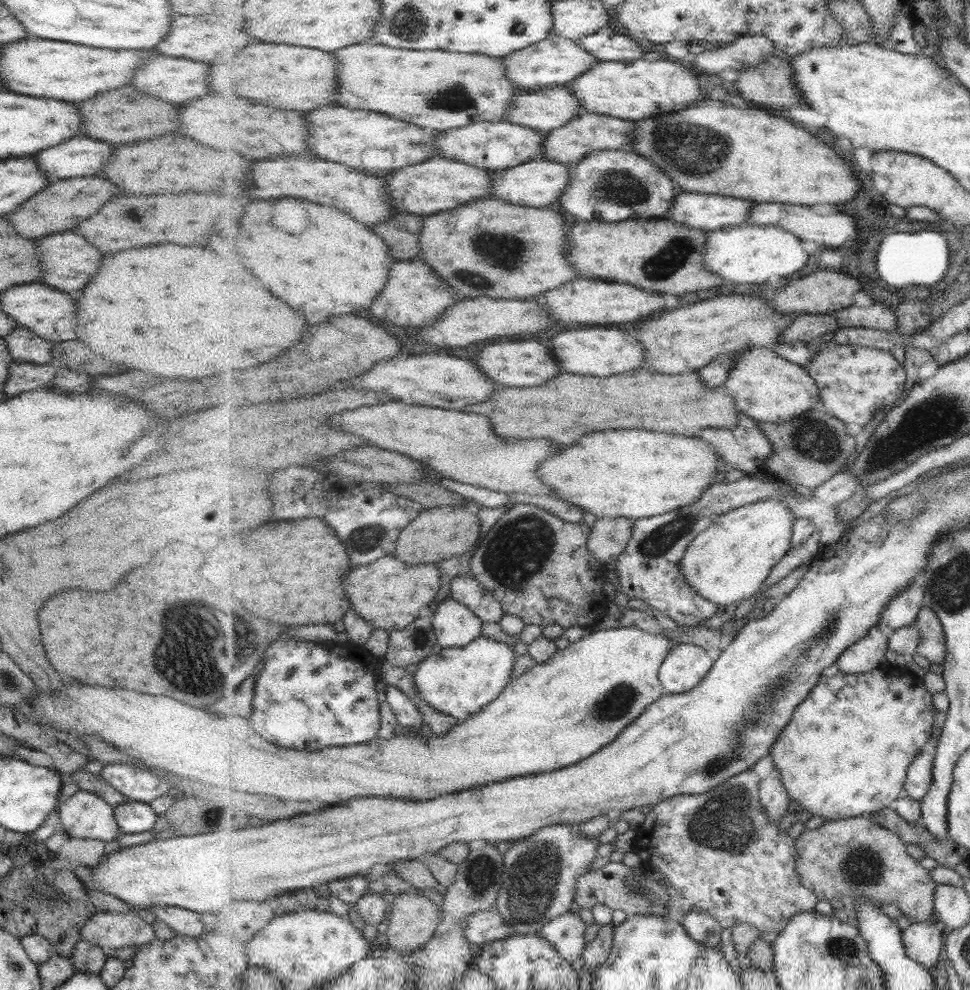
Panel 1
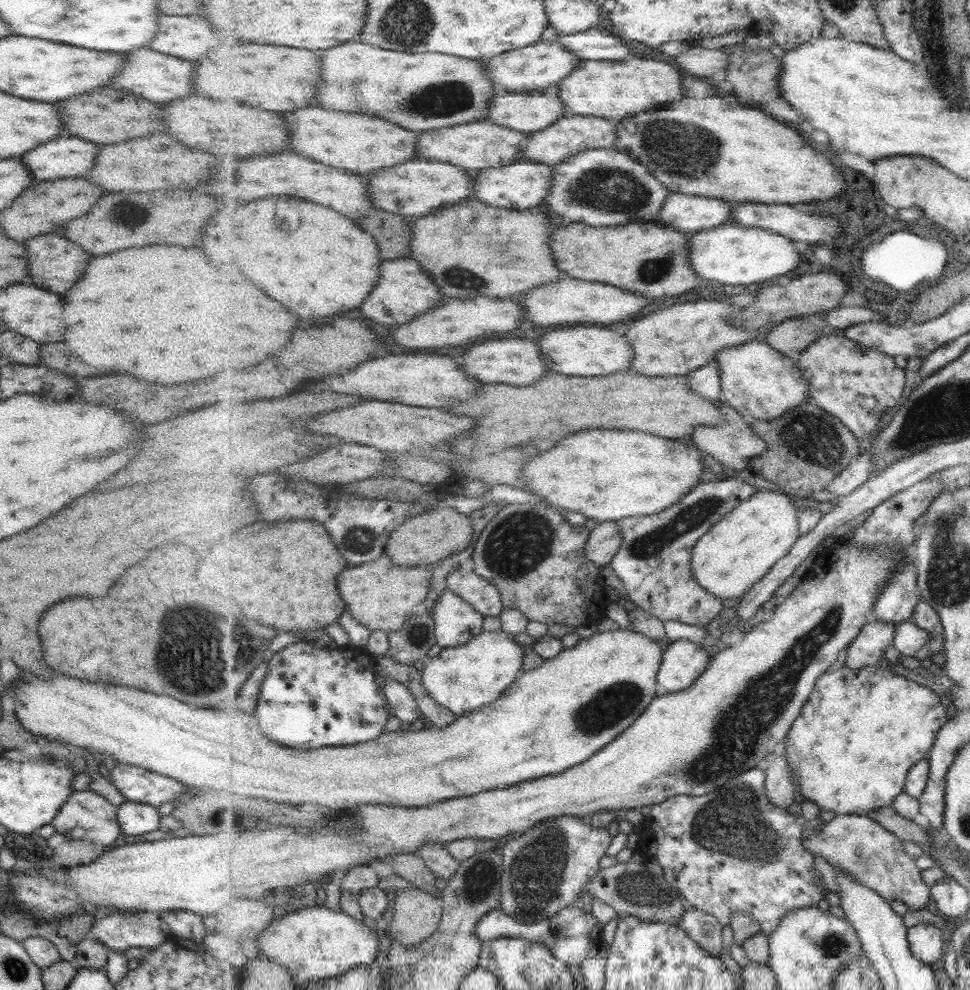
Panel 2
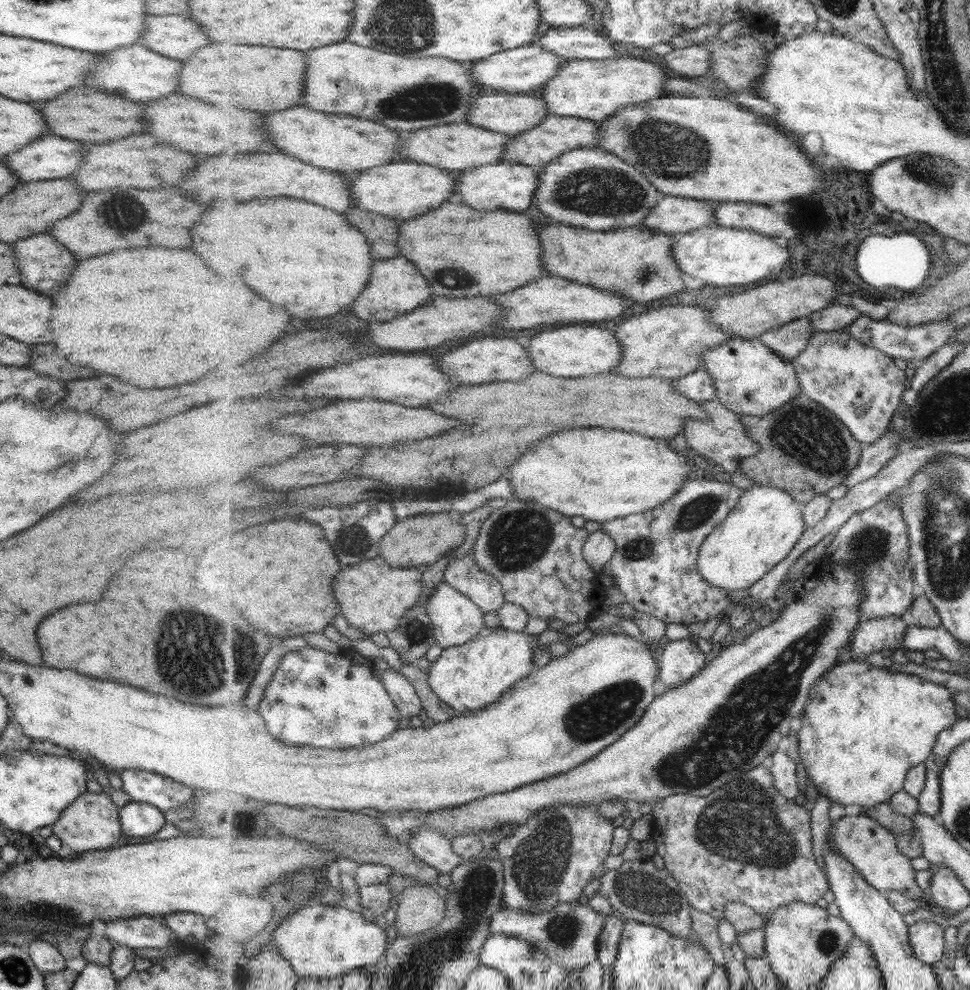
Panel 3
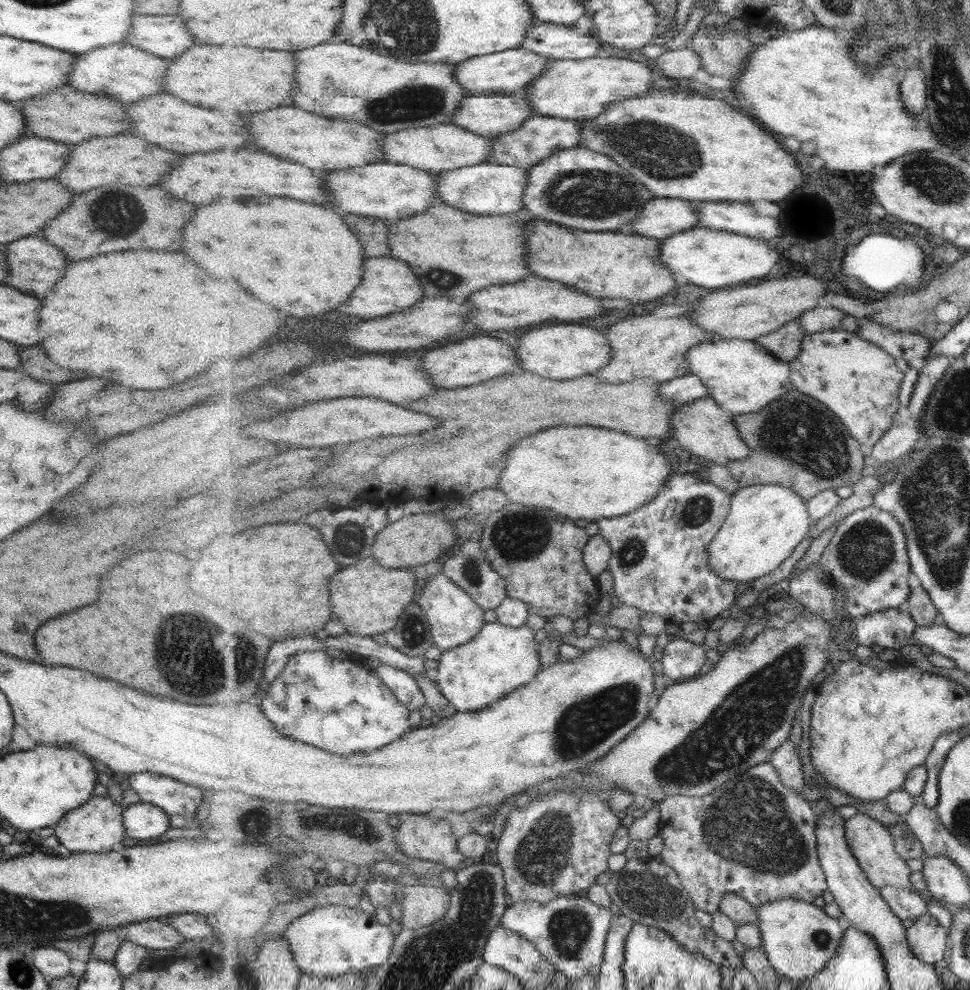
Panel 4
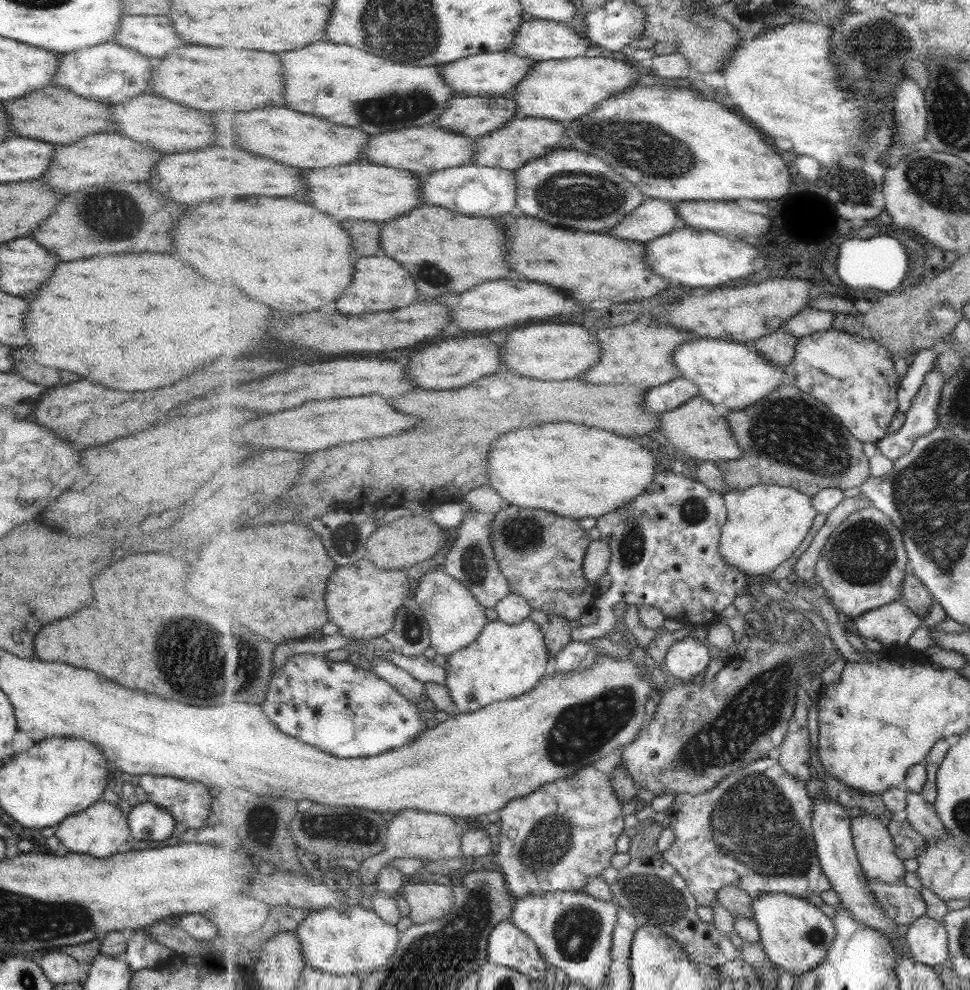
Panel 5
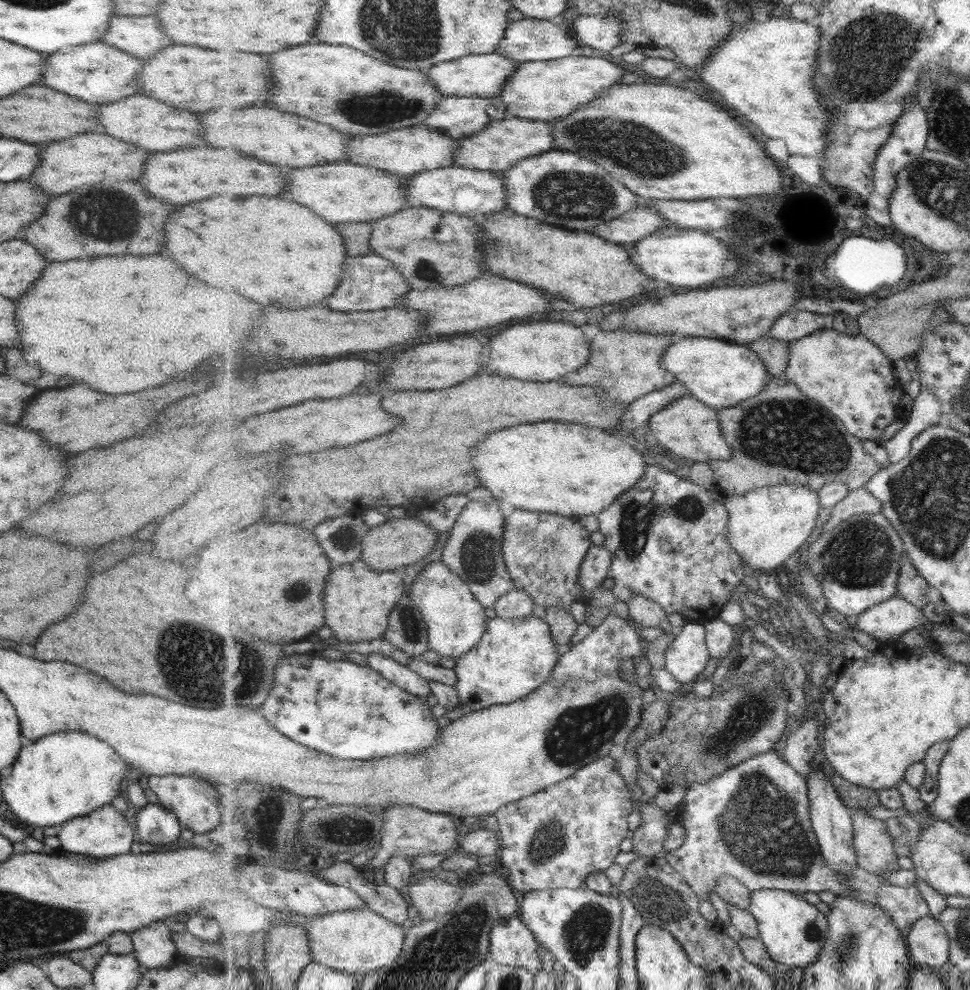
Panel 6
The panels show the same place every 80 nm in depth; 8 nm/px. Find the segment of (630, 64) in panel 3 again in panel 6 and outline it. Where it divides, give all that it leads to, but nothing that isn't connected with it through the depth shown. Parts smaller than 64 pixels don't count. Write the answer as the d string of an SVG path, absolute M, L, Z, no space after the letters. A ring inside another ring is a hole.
M569 56L550 61L520 63L499 94L509 117L521 120L555 122L578 112L583 104L598 99L608 88L620 84L626 70L605 59L605 56Z

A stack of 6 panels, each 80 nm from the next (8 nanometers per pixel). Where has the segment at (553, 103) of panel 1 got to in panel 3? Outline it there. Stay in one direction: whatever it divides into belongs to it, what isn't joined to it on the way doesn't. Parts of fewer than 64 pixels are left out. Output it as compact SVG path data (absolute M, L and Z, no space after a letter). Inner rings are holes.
M496 92L492 95L481 94L473 109L469 111L466 123L479 125L481 128L491 129L493 132L507 133L509 136L518 136L527 130L537 128L547 117L549 108L546 100L539 95L514 95Z

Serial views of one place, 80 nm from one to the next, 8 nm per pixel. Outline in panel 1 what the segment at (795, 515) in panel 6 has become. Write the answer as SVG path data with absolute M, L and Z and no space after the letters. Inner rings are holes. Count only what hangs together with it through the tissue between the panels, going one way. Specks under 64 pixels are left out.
M776 498L731 510L727 515L715 521L711 527L697 535L687 547L686 555L682 560L682 571L686 580L697 591L697 595L721 606L755 597L766 580L770 578L774 568L778 566L778 562L785 558L791 549L796 520L797 517L793 515L793 511L787 504Z

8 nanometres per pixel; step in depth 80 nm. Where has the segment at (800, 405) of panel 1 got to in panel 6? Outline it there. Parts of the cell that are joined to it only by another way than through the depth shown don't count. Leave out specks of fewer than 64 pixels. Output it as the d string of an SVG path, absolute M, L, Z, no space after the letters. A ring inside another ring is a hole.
M680 337L666 350L663 366L689 389L691 395L711 408L737 406L763 392L770 381L767 365L749 344L710 339Z

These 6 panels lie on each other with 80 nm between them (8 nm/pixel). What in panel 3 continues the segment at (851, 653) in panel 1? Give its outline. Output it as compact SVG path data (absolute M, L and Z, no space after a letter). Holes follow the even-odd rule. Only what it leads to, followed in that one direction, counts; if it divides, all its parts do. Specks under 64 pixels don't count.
M886 616L860 622L854 631L853 659L865 661L869 654L879 652L883 648L902 649L903 639L910 626L901 616Z

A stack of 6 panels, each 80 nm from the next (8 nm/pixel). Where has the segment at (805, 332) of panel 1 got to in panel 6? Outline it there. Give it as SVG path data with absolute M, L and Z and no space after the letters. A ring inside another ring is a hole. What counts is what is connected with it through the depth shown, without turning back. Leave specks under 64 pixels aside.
M765 337L749 344L767 365L771 376L783 377L790 359L790 342Z

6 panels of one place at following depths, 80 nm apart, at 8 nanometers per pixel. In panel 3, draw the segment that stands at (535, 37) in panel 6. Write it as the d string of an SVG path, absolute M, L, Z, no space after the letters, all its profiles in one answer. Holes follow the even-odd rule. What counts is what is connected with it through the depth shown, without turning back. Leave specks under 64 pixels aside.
M582 26L577 28L550 27L541 37L537 36L531 45L541 46L559 55L565 61L603 60L617 57L613 42L602 35L598 26L593 30L587 30Z

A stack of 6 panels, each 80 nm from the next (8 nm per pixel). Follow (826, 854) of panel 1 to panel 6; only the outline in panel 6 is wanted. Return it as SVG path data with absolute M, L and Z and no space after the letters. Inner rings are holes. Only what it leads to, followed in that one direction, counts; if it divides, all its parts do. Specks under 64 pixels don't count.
M853 808L854 845L858 866L873 874L893 872L899 868L893 837L889 834L886 821L865 813L867 808Z

